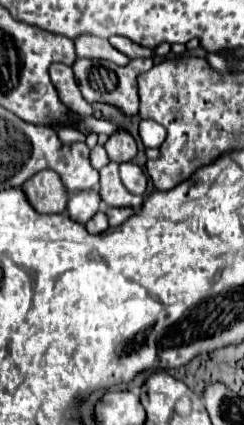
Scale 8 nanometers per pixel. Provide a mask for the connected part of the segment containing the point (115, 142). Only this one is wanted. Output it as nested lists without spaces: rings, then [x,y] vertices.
[[[119,128],[105,142],[105,150],[107,150],[107,154],[109,154],[109,158],[113,162],[121,164],[121,162],[129,162],[131,158],[135,158],[135,154],[137,154],[137,142],[135,142],[135,138],[131,136],[129,130]]]

